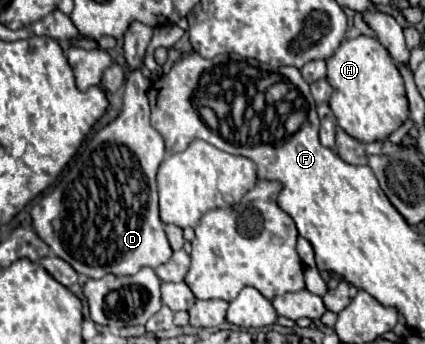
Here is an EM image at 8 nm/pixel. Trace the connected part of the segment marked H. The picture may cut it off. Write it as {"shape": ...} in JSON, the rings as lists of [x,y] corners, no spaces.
{"shape":[[[358,36],[352,40],[344,40],[338,50],[326,60],[326,64],[328,82],[334,88],[330,108],[346,134],[360,142],[386,140],[408,120],[404,80],[392,56],[376,38]]]}

